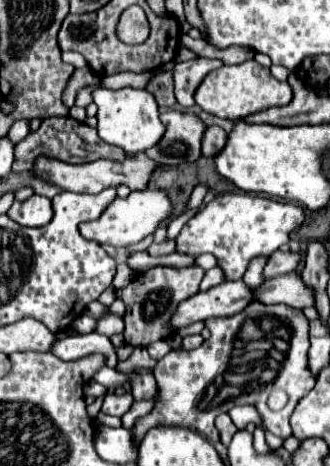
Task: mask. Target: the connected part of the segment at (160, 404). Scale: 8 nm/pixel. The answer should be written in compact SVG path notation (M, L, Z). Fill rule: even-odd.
M250 301L248 307L236 315L208 319L206 327L210 329L210 337L198 349L168 353L154 367L158 399L152 413L134 425L132 433L136 441L140 441L146 431L156 425L194 429L206 439L218 441L214 419L228 413L236 405L256 407L266 431L282 439L290 437L290 415L294 413L298 401L314 387L306 357L310 347L310 327L304 313L286 305L264 305L260 301ZM276 389L288 393L288 403L280 411L272 411L268 407L268 397Z

